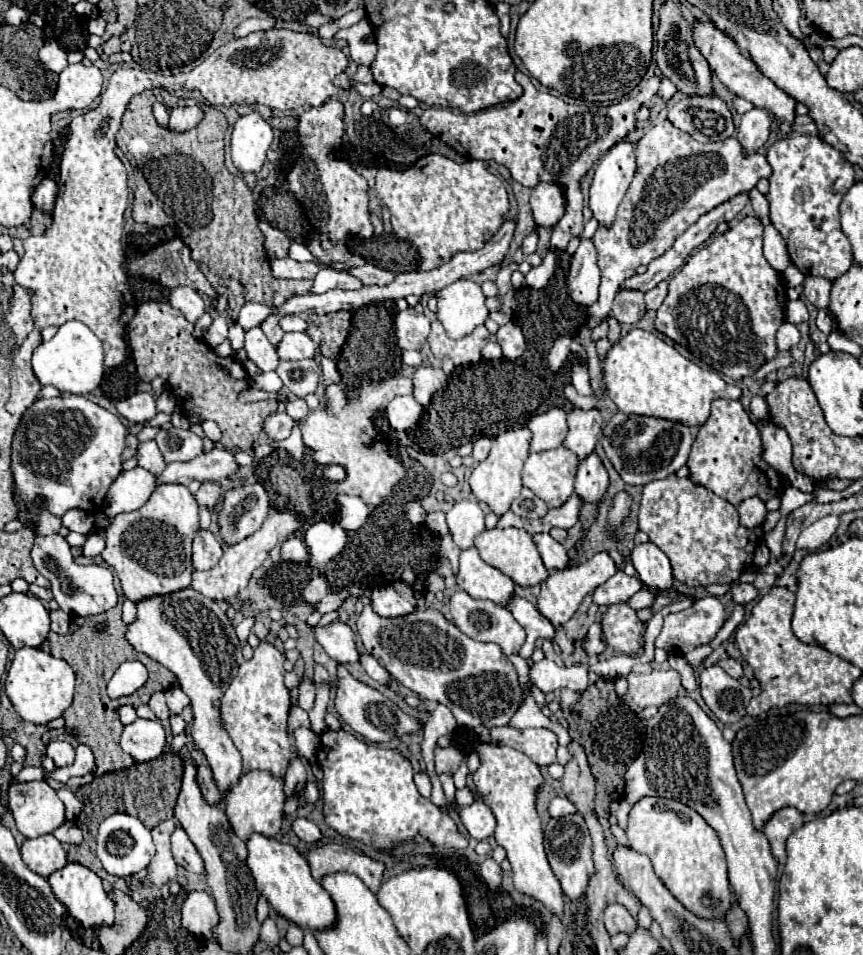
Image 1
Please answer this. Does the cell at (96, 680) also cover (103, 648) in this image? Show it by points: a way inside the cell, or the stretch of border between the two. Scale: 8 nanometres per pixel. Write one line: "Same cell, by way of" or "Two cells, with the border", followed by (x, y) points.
Same cell, by way of (92, 656)

